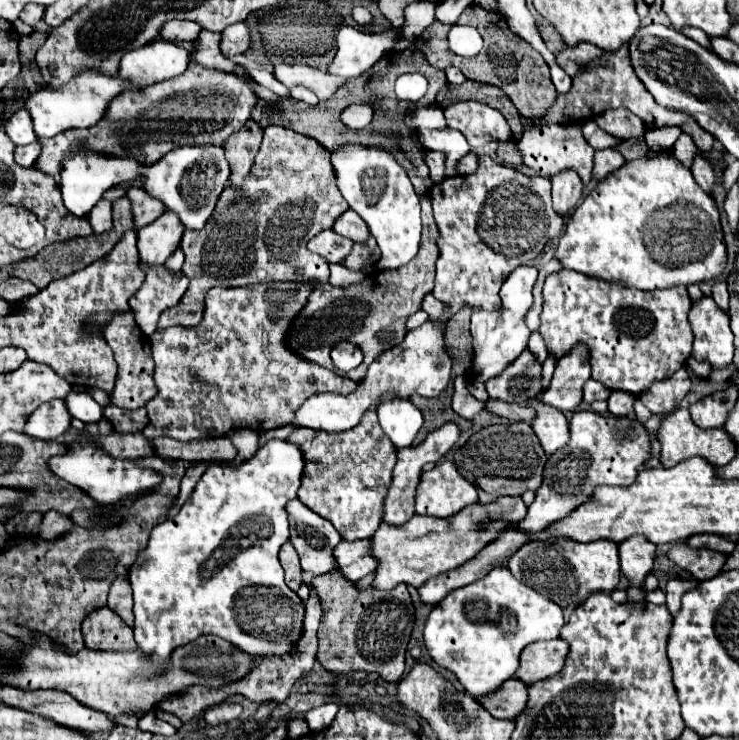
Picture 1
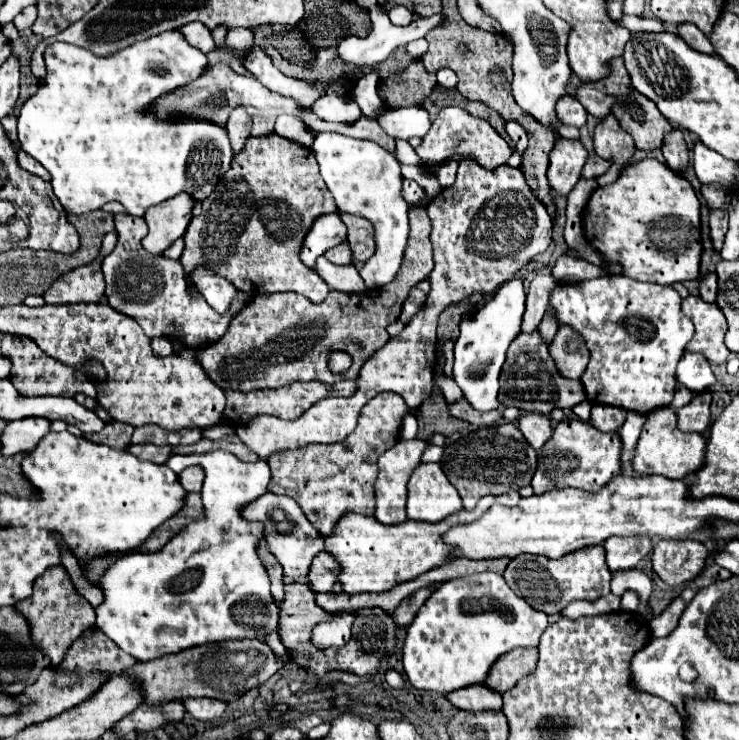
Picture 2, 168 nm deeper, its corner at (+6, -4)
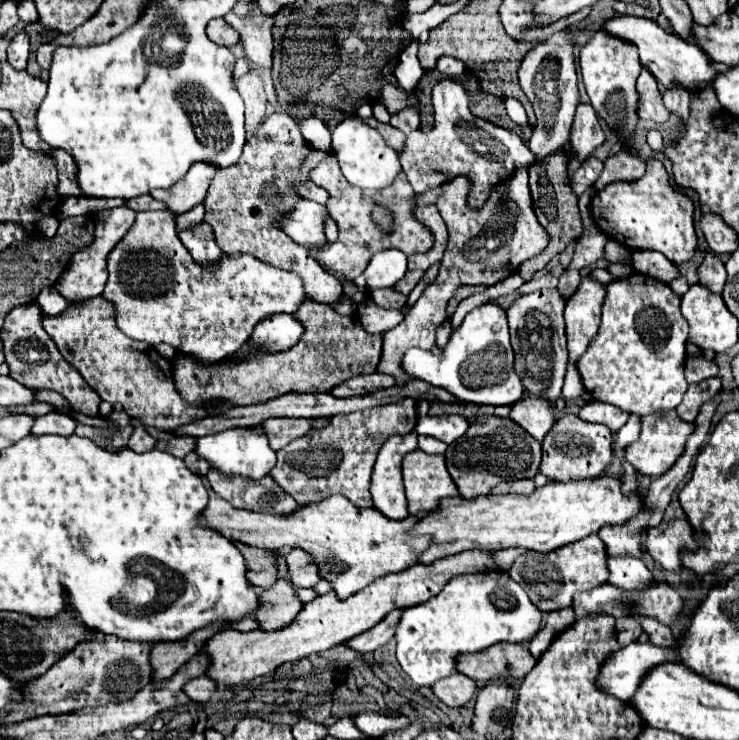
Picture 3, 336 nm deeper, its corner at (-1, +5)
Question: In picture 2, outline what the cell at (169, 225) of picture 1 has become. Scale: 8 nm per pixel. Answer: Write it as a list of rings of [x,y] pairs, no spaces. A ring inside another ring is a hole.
[[[179,193],[165,203],[149,207],[145,211],[149,235],[143,239],[143,247],[151,253],[163,253],[175,239],[183,237],[193,217],[193,209],[195,199],[187,193]]]

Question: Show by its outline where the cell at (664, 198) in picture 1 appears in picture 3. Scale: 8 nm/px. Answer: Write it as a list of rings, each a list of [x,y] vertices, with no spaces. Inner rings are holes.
[[[650,158],[642,178],[612,182],[600,190],[592,202],[592,218],[596,224],[606,224],[608,238],[622,242],[630,250],[656,250],[674,264],[684,264],[696,254],[694,202],[670,184],[660,160]]]

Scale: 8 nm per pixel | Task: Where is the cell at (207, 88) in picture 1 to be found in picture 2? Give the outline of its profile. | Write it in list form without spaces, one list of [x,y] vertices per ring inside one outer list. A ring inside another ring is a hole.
[[[217,63],[213,67],[209,67],[195,83],[189,83],[187,87],[171,93],[171,95],[165,95],[159,99],[159,103],[155,103],[157,111],[163,113],[163,115],[171,115],[171,113],[187,113],[187,115],[195,115],[195,117],[201,117],[201,109],[207,109],[209,113],[205,113],[203,117],[211,119],[213,123],[225,127],[227,123],[227,117],[229,113],[233,111],[233,107],[245,107],[251,115],[281,115],[281,113],[289,113],[289,115],[299,115],[299,111],[307,109],[305,105],[301,105],[299,101],[291,99],[291,97],[283,97],[279,93],[271,93],[267,91],[267,87],[263,87],[255,77],[249,77],[249,75],[239,75],[235,73],[229,65],[225,63]]]

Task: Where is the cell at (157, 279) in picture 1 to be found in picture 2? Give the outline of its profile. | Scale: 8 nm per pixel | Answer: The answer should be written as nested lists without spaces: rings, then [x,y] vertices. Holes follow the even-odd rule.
[[[115,215],[115,229],[119,235],[117,247],[103,259],[103,277],[105,277],[105,297],[107,303],[127,315],[135,317],[147,337],[165,337],[177,339],[183,343],[183,349],[201,349],[219,341],[235,315],[245,307],[247,293],[237,291],[231,307],[221,315],[207,305],[201,295],[187,293],[187,279],[183,265],[179,261],[167,259],[165,255],[151,255],[143,249],[141,239],[147,235],[147,223],[143,217],[131,215]]]

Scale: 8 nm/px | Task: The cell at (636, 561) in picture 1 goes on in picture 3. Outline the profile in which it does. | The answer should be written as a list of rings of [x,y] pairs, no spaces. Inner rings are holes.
[[[604,526],[598,536],[606,544],[606,552],[610,558],[618,556],[642,556],[642,544],[646,540],[646,528],[642,530],[630,530],[630,528],[620,528],[620,526]]]

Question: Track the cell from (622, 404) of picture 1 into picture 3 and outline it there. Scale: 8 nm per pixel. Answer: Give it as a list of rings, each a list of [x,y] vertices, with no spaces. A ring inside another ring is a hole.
[[[592,399],[592,402],[584,404],[580,414],[578,414],[582,420],[586,422],[598,422],[598,424],[606,424],[612,432],[618,432],[630,414],[626,414],[624,410],[618,410],[616,406],[608,404],[606,402],[600,402],[596,399]]]

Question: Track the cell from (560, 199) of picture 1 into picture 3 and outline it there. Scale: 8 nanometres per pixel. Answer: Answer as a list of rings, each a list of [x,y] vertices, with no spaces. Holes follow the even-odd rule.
[[[580,104],[570,130],[570,152],[578,162],[584,162],[596,146],[604,142],[604,132],[598,124],[598,116],[590,104]]]

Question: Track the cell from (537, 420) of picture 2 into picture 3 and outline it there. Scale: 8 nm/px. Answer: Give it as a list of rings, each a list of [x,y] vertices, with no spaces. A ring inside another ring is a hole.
[[[526,396],[526,398],[518,400],[516,404],[512,404],[512,412],[510,412],[510,418],[514,422],[518,422],[538,442],[544,440],[546,432],[556,422],[554,414],[552,414],[552,408],[546,402],[548,402],[546,398]]]

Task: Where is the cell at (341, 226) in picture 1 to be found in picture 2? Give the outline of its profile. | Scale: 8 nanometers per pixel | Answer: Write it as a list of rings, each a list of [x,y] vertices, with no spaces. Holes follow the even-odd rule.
[[[339,213],[319,215],[319,219],[315,219],[315,223],[311,225],[311,231],[307,231],[307,239],[303,239],[303,247],[299,251],[301,263],[315,271],[315,259],[327,249],[339,245],[345,237],[347,227],[341,221]]]

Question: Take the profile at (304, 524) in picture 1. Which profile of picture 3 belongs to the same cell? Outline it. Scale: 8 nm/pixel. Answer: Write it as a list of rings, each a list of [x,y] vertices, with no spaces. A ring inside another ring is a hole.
[[[210,470],[206,478],[212,490],[236,508],[268,512],[272,516],[290,516],[298,510],[298,502],[270,476],[250,482],[244,478],[222,478],[222,474],[214,474],[214,470]]]

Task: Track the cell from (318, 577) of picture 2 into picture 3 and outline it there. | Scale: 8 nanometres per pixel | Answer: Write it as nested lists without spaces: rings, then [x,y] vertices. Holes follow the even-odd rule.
[[[294,548],[286,554],[286,562],[290,568],[290,580],[294,582],[294,586],[298,588],[314,588],[322,576],[318,566],[314,564],[314,558],[310,558],[310,554],[302,548]]]

